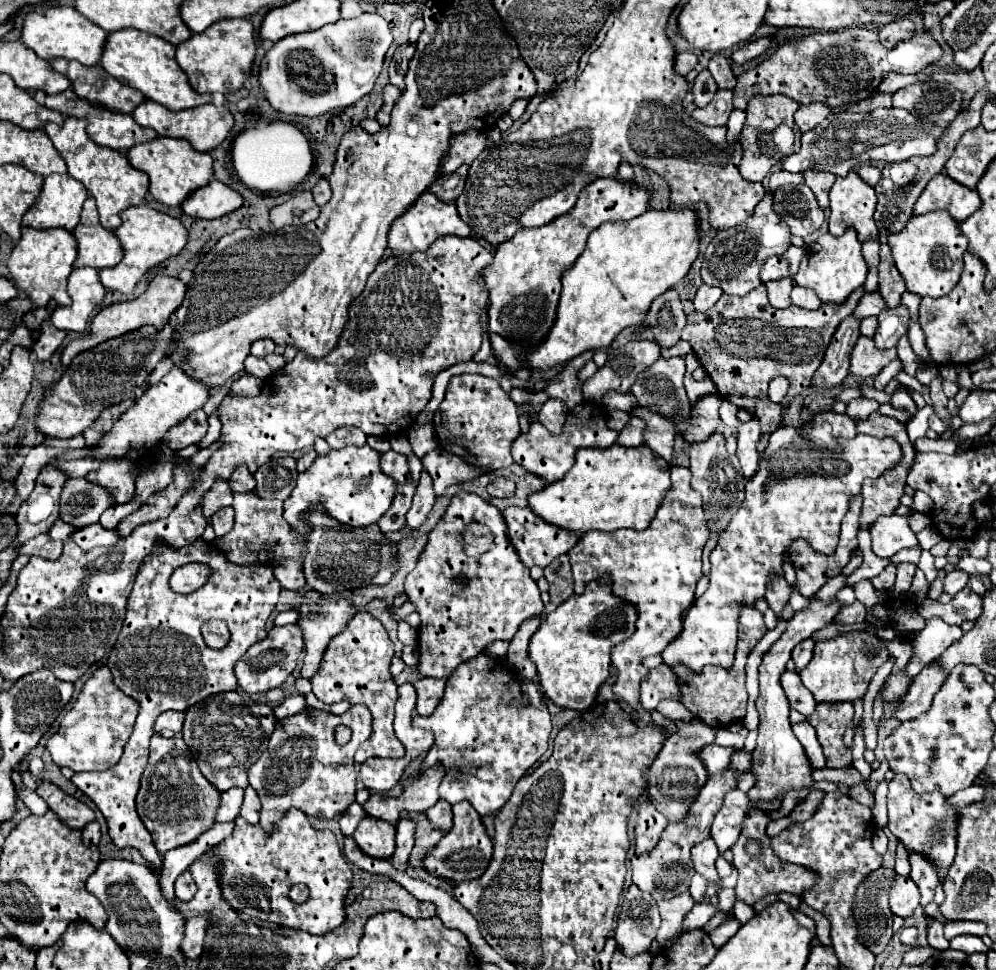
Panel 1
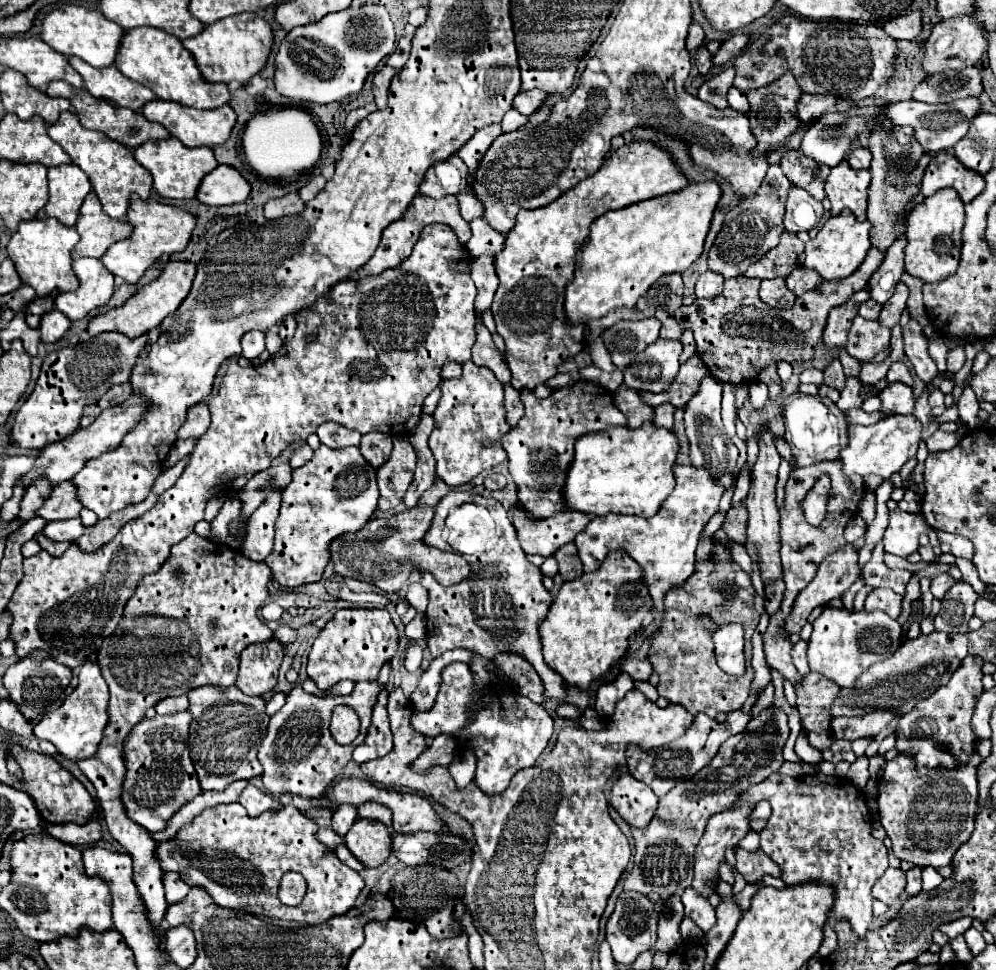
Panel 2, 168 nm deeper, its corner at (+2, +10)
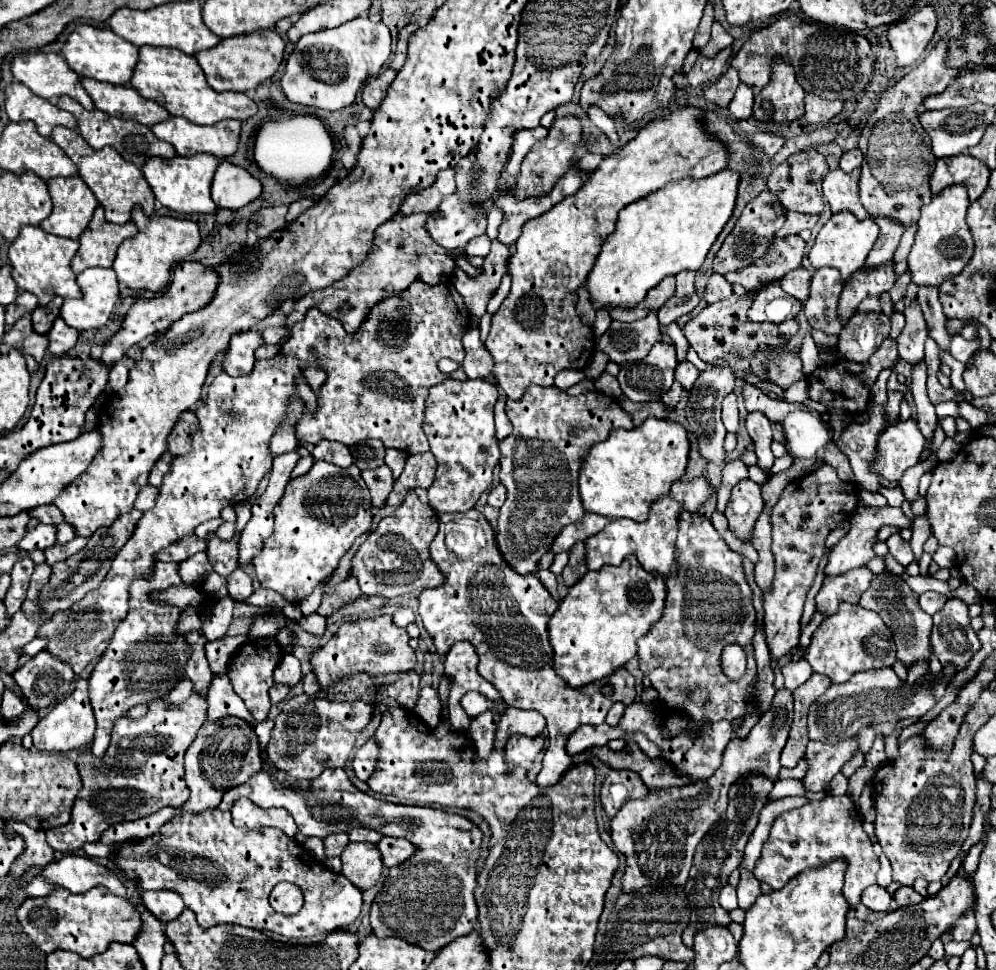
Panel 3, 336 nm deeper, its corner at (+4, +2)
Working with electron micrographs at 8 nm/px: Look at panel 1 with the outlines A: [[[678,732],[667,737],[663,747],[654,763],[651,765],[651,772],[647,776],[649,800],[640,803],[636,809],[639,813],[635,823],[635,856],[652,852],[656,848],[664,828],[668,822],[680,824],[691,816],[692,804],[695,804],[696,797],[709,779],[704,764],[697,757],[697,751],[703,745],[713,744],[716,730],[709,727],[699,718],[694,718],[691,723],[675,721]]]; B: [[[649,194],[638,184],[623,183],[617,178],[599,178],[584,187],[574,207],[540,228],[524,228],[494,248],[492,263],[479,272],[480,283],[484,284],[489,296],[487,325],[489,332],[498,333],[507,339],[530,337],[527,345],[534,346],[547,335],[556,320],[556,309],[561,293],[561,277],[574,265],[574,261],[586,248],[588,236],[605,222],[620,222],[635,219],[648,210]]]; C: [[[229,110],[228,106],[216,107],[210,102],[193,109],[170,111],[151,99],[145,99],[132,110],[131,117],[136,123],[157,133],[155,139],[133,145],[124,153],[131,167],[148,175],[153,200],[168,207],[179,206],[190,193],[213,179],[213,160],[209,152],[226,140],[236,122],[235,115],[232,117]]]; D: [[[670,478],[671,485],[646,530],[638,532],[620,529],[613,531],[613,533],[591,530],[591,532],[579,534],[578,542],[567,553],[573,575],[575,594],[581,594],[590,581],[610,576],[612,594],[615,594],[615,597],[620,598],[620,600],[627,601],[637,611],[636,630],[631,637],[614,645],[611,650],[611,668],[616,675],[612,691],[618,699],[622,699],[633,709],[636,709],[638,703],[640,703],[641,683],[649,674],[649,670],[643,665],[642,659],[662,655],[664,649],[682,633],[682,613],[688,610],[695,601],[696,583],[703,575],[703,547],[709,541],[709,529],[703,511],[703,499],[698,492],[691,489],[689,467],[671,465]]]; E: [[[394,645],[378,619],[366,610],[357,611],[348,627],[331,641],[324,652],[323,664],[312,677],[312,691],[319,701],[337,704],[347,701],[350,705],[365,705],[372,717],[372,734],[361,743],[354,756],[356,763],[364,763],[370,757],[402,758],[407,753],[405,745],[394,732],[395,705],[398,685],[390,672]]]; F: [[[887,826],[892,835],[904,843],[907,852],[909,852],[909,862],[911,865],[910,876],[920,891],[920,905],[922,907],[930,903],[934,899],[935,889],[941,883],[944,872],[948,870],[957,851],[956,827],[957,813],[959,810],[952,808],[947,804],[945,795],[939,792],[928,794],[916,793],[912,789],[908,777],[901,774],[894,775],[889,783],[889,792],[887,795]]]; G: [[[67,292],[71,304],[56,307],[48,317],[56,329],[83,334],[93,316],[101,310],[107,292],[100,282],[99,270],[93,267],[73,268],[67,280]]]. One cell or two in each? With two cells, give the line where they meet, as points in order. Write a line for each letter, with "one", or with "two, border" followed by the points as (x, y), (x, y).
A: two, border (649, 799), (653, 806), (668, 821)
B: one
C: two, border (157, 136), (167, 135), (185, 138), (197, 150), (208, 152)
D: one
E: one
F: two, border (909, 852), (923, 852), (943, 873)
G: one

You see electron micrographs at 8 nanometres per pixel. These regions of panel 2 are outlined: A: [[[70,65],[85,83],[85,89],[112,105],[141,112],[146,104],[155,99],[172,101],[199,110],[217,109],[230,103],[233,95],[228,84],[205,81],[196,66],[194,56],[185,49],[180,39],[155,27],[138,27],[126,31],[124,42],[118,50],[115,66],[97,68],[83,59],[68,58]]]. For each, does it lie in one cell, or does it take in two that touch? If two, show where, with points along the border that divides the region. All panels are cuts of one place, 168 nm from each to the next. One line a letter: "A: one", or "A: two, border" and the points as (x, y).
A: two, border (114, 66), (124, 75), (147, 86), (158, 98)

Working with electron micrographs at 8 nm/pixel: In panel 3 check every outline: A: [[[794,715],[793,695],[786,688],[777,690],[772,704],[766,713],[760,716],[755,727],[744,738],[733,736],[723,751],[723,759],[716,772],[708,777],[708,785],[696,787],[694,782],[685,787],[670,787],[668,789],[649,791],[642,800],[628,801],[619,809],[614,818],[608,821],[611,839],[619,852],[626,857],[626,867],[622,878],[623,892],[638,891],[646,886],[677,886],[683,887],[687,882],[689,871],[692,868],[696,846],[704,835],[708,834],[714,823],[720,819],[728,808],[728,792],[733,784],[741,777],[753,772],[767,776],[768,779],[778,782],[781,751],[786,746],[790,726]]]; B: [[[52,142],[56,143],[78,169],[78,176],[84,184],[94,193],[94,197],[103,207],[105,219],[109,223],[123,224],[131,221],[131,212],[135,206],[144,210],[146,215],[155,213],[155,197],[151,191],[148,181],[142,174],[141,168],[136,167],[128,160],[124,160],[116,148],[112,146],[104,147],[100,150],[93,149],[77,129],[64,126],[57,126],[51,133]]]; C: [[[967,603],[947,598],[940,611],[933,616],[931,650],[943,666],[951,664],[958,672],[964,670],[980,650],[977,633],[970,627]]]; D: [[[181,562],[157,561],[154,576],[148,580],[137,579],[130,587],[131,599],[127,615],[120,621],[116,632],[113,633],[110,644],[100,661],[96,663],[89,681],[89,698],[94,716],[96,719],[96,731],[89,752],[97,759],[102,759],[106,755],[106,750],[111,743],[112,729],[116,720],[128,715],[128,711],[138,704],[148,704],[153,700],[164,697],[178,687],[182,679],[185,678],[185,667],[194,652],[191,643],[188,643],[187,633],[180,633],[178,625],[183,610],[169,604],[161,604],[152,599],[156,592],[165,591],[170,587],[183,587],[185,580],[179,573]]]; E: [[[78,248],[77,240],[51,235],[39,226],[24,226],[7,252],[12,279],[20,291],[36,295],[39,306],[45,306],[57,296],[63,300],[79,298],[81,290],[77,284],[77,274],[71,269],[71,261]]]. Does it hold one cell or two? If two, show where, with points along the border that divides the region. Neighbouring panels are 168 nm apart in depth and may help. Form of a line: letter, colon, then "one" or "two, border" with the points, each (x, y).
A: one
B: one
C: one
D: one
E: one

